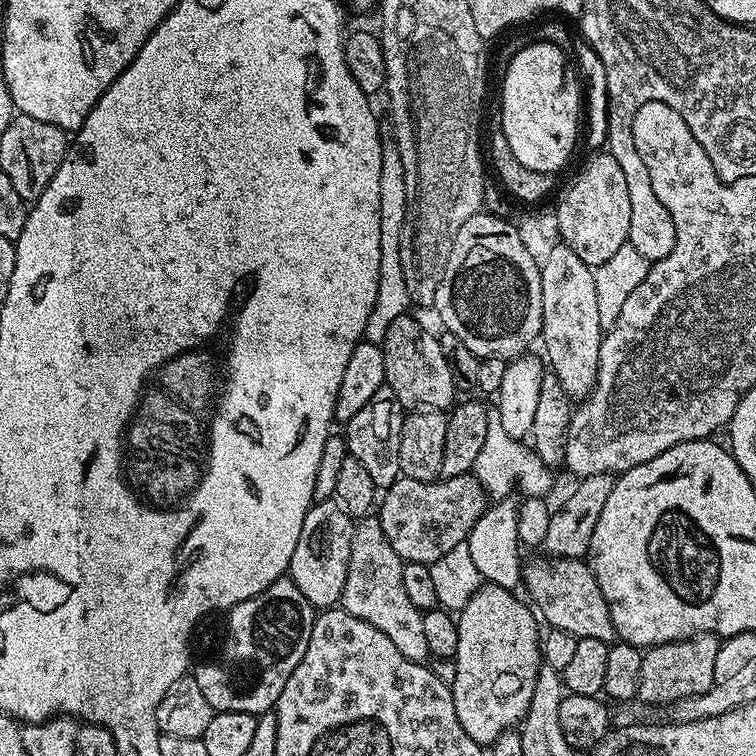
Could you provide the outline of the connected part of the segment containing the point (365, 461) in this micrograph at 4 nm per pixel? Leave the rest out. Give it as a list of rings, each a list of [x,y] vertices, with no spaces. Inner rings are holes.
[[[382,387],[354,418],[346,421],[346,439],[348,455],[358,458],[370,473],[371,480],[377,490],[386,490],[395,480],[401,479],[400,463],[398,462],[398,442],[402,442],[402,422],[406,410],[402,402],[398,402],[398,394],[388,387]]]

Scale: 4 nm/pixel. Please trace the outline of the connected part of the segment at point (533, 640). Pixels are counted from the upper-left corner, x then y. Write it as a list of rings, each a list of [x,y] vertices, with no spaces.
[[[485,583],[475,592],[474,597],[470,598],[470,602],[464,608],[459,609],[457,615],[457,624],[459,626],[458,650],[454,657],[454,665],[456,664],[454,678],[452,677],[450,682],[452,697],[454,698],[455,714],[457,714],[458,720],[462,723],[462,728],[466,734],[482,746],[490,746],[504,732],[513,729],[523,721],[525,714],[529,710],[530,700],[532,700],[534,694],[534,686],[537,685],[537,678],[543,663],[542,634],[538,632],[538,626],[536,624],[537,617],[533,609],[523,599],[520,601],[514,596],[516,595],[511,589],[500,587],[497,584]]]

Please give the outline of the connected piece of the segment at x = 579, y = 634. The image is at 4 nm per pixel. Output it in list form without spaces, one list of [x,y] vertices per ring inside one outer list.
[[[540,554],[537,560],[532,560],[529,564],[527,561],[523,565],[522,584],[525,589],[528,587],[527,599],[542,620],[544,615],[549,629],[557,628],[577,638],[598,638],[609,642],[617,639],[606,598],[591,567],[583,559]]]

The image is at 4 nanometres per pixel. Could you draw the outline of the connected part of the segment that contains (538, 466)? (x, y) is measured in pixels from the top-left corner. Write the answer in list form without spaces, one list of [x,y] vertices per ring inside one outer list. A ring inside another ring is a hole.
[[[492,406],[488,410],[486,422],[486,439],[478,454],[478,462],[472,467],[477,480],[489,497],[495,501],[511,497],[512,487],[520,484],[520,488],[528,496],[544,496],[552,488],[553,469],[545,468],[542,458],[523,439],[510,435],[502,426],[502,414]]]

